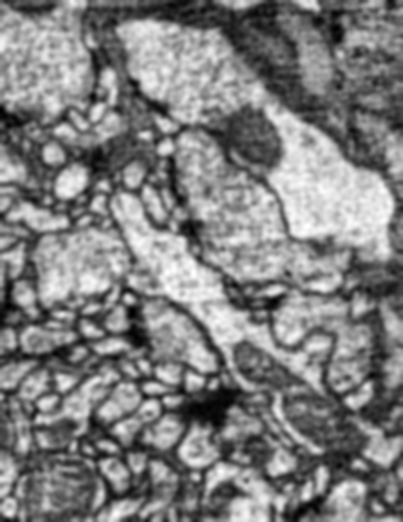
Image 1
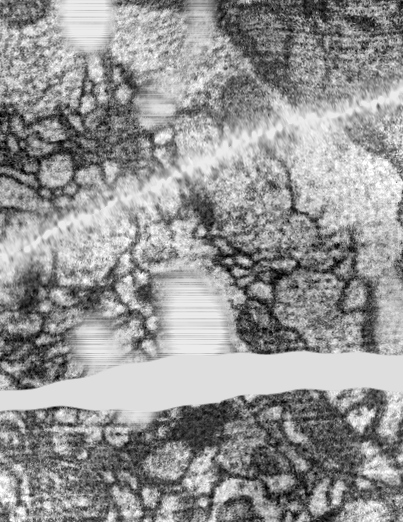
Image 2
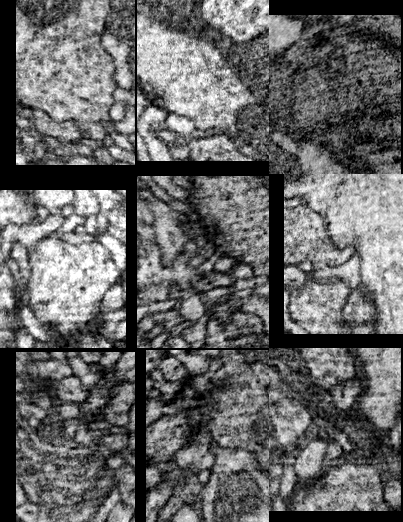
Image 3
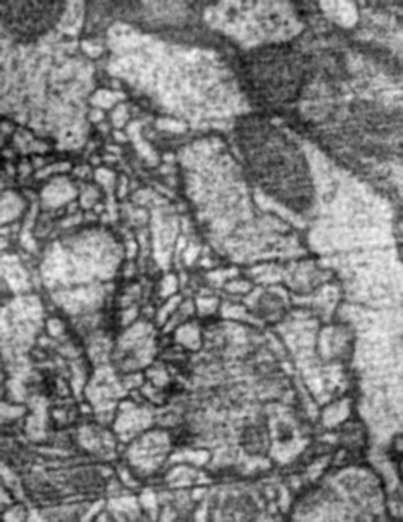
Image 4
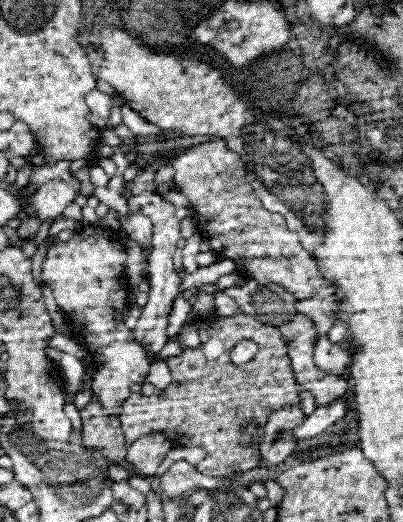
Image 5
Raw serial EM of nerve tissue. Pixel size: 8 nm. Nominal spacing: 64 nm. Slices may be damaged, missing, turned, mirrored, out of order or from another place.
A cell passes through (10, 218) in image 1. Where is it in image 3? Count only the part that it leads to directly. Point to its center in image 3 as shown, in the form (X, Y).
(7, 207)

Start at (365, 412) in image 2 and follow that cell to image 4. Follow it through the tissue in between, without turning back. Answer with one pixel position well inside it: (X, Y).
(336, 413)

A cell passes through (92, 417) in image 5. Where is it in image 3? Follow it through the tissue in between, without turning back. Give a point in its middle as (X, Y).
(119, 443)

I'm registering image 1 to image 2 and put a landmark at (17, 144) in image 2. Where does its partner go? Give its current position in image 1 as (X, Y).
(33, 156)

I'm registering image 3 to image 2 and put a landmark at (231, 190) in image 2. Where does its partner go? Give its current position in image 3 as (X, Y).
(243, 217)

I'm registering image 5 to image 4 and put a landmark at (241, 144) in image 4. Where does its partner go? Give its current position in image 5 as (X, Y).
(241, 143)

